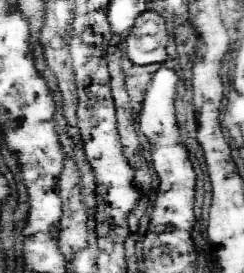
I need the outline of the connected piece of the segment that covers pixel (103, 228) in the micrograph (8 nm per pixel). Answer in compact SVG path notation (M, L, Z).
M106 77L100 81L100 87L82 83L78 91L78 129L84 141L86 161L90 163L96 177L96 235L100 251L124 251L124 239L128 237L128 213L136 207L140 193L134 189L134 169L128 165L122 155L122 145L116 133L114 101L106 83Z

